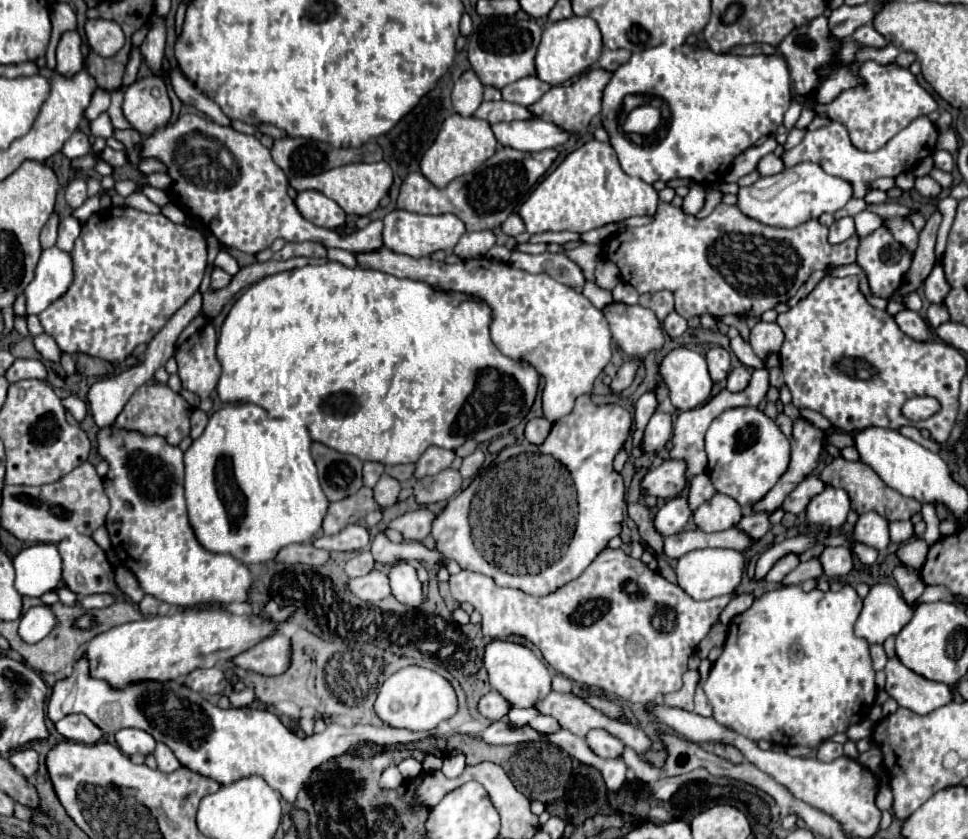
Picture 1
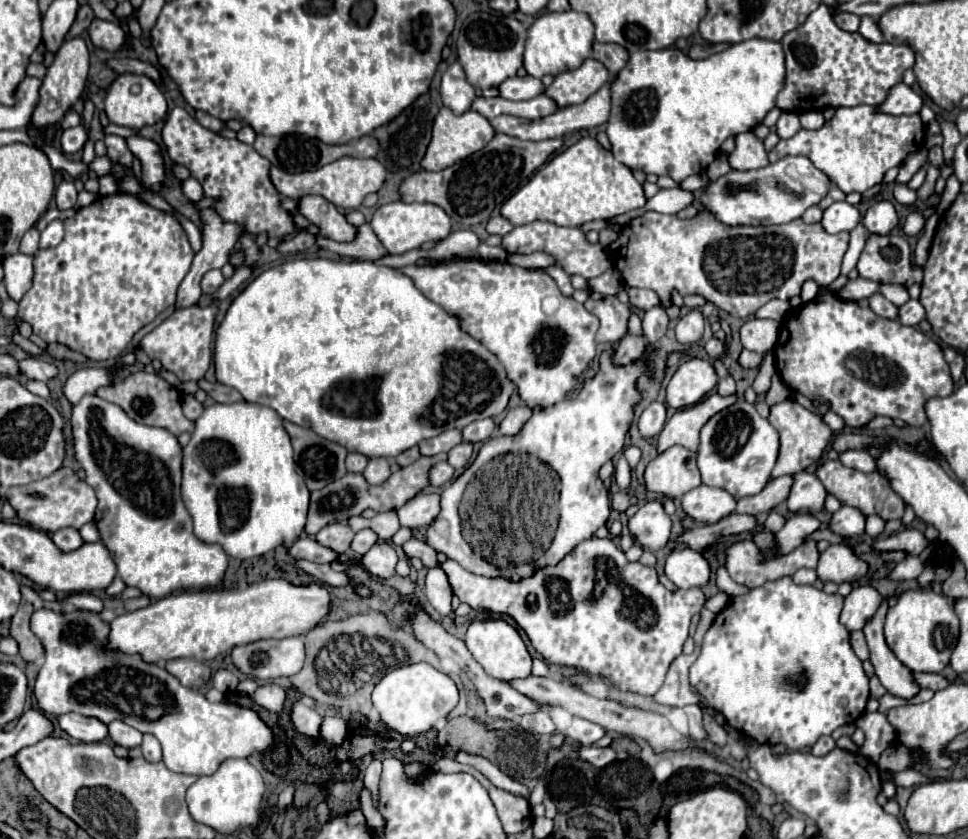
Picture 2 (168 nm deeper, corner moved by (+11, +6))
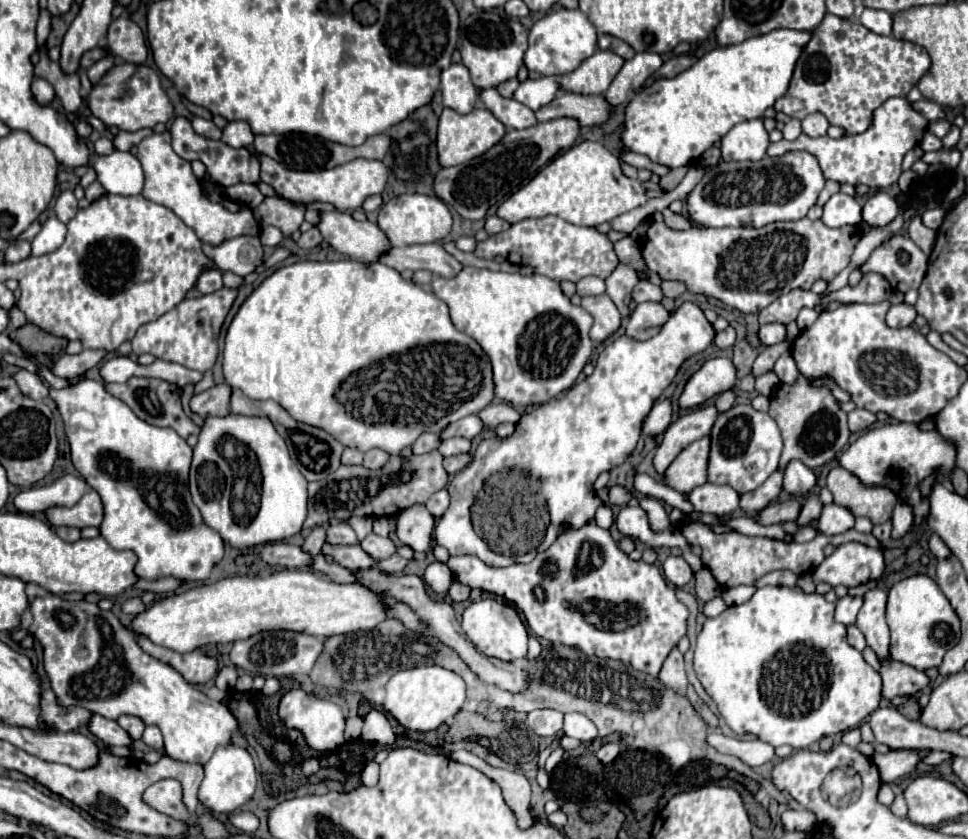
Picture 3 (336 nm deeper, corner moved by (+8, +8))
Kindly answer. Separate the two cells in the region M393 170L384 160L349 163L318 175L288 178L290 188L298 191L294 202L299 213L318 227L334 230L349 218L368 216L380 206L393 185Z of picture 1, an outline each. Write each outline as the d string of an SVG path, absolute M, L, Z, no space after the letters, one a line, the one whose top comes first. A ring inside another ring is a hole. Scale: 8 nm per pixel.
M384 160L378 162L358 162L349 163L324 171L318 175L312 176L295 176L288 178L290 188L295 191L319 191L333 199L349 218L358 216L368 216L380 206L380 202L385 196L388 196L391 186L393 185L393 170Z
M300 191L294 202L299 213L318 227L334 230L349 219L333 199L329 199L319 191Z

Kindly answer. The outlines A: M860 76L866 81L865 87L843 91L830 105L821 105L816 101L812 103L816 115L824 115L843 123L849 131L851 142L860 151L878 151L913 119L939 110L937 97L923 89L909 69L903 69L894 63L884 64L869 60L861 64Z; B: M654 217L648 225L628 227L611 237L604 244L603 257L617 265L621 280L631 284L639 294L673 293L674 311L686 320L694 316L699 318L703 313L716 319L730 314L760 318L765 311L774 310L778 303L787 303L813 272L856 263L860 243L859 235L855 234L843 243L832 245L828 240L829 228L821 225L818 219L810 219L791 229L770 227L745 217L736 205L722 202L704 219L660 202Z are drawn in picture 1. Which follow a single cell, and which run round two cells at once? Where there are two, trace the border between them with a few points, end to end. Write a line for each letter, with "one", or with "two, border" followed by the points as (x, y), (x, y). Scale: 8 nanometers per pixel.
A: one
B: one

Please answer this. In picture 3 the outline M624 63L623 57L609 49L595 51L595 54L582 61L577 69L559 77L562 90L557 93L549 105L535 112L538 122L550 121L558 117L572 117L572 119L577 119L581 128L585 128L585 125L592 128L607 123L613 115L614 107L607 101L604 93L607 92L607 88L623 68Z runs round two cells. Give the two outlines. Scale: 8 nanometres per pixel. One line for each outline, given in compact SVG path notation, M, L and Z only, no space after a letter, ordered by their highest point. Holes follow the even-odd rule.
M598 49L577 69L559 77L562 90L579 95L604 94L624 63L625 59L617 53Z
M560 90L549 105L535 112L538 122L550 121L558 117L577 119L581 128L603 125L611 119L614 107L607 101L605 94L579 95L570 91Z

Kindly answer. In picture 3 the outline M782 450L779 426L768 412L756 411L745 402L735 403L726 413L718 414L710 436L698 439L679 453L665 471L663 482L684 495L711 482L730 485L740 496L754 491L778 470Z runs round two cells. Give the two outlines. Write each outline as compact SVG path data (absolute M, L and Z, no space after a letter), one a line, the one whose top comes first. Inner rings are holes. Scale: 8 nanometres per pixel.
M745 402L735 403L726 413L718 414L710 432L708 482L730 485L739 496L754 491L778 470L782 450L779 426L768 412L756 411Z
M710 436L691 443L673 460L663 476L665 485L688 495L695 487L708 482Z

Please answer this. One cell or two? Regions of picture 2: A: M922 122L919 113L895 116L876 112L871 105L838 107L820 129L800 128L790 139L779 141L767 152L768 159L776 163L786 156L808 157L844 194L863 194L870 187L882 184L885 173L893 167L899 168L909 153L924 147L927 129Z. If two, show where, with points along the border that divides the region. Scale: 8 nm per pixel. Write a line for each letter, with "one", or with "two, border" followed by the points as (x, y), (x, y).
A: one

